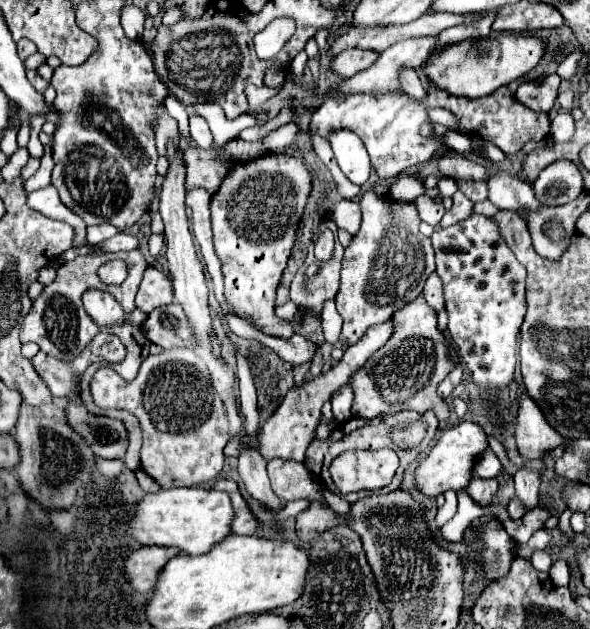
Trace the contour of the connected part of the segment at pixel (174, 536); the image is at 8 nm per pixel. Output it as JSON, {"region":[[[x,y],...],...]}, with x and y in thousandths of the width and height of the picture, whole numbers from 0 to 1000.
{"region":[[[308,774],[247,784],[231,800],[231,816],[217,828],[217,851],[244,870],[302,870],[315,882],[342,882],[393,847],[390,828],[393,803],[383,784],[342,774]]]}

